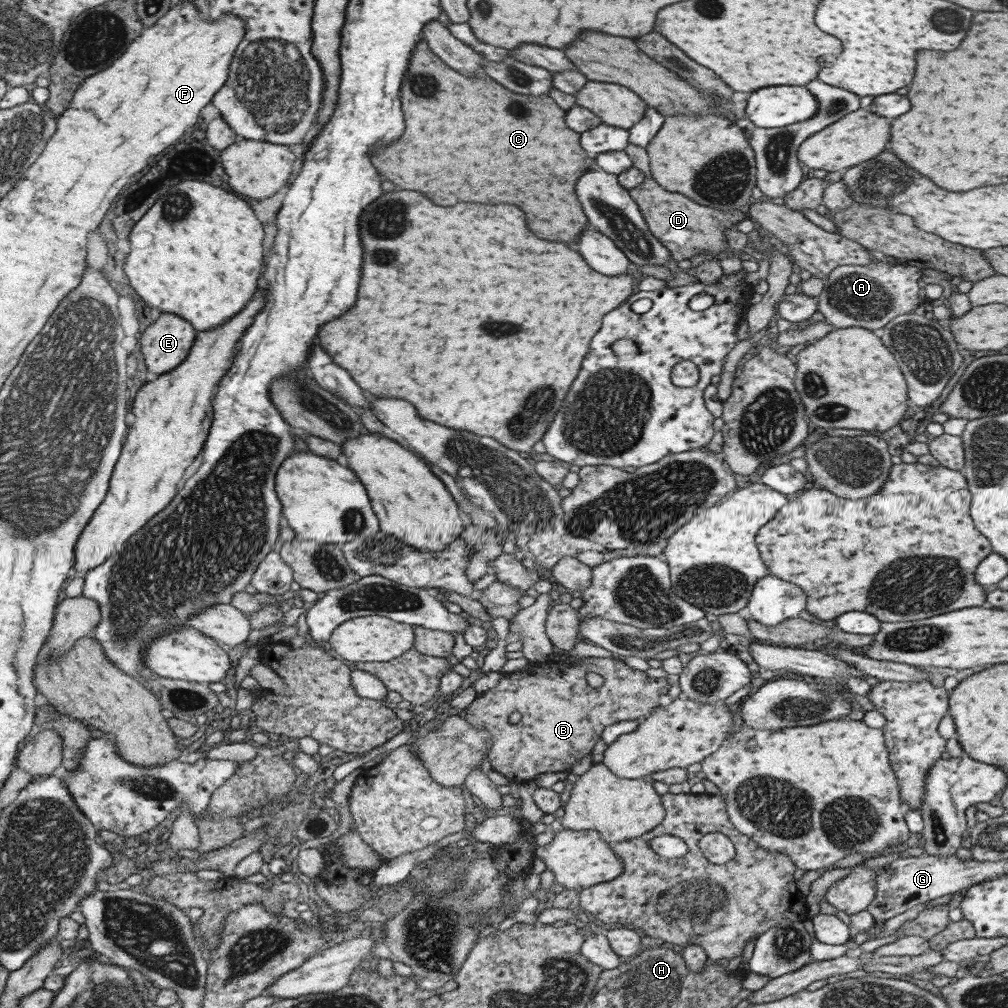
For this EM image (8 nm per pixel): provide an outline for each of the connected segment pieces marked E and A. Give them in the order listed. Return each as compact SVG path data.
M160 313L156 322L151 323L140 338L140 353L144 356L148 371L161 375L170 373L178 368L188 358L190 350L198 336L196 330L190 326L190 322L186 322L182 317L170 313Z
M872 261L869 265L842 265L836 267L827 276L822 292L817 296L817 310L822 312L827 323L836 328L862 327L872 332L884 327L897 316L912 313L924 306L918 297L920 286L918 280L922 276L921 267L912 264L884 263Z

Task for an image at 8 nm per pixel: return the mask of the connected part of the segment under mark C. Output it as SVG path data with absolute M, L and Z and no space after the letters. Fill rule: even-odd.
M424 39L414 45L411 59L402 81L402 112L406 130L394 146L374 149L371 162L386 180L394 182L402 190L416 190L430 194L430 200L438 206L454 206L458 202L482 202L482 204L518 204L522 210L530 210L528 226L534 234L550 242L576 242L578 234L589 226L587 216L576 198L574 186L584 172L594 169L594 156L587 153L580 143L581 134L565 121L566 111L546 96L522 96L506 90L486 73L476 78L462 76L461 72L438 58ZM450 106L450 122L440 122L442 114ZM446 184L452 192L444 192Z

